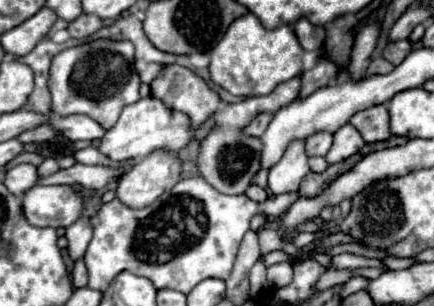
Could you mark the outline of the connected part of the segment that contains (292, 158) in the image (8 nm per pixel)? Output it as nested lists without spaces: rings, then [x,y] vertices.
[[[294,140],[284,152],[282,160],[270,168],[268,188],[272,194],[284,194],[298,190],[300,180],[310,172],[304,140]]]

